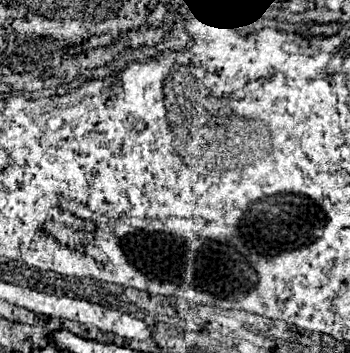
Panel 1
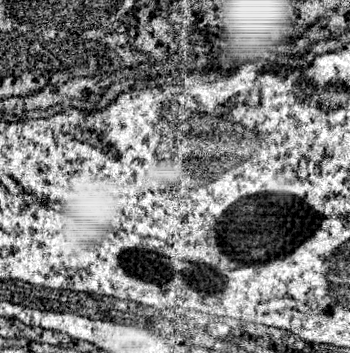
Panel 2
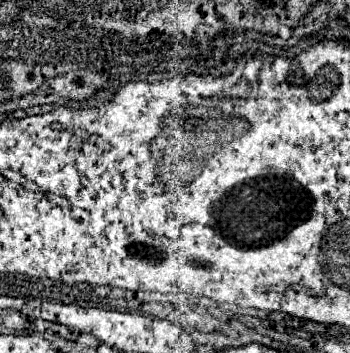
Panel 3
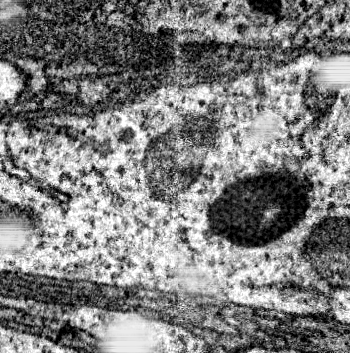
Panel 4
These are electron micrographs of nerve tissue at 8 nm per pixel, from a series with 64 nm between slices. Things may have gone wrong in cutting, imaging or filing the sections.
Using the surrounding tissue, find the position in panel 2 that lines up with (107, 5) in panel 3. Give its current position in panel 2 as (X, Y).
(116, 15)

